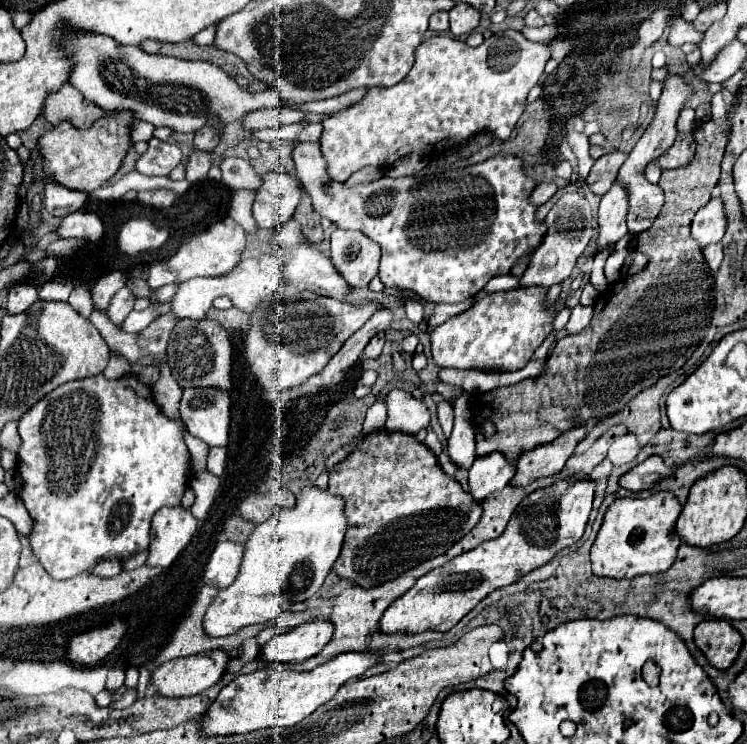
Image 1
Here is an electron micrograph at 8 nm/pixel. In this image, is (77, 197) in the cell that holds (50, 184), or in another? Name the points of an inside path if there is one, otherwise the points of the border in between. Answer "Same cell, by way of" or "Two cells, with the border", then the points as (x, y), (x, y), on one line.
Same cell, by way of (76, 198)

